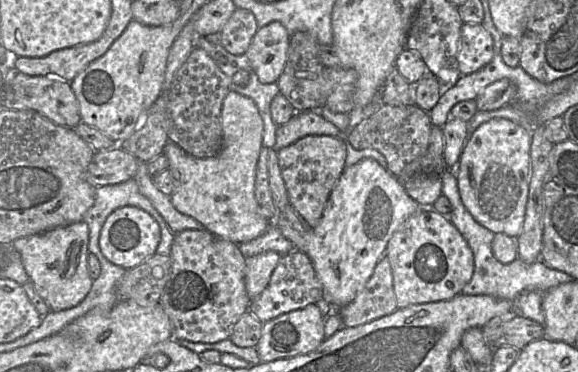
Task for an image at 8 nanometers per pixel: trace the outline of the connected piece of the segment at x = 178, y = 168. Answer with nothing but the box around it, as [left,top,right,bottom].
[163,91,271,245]

